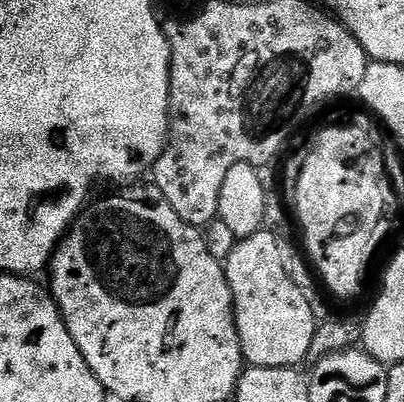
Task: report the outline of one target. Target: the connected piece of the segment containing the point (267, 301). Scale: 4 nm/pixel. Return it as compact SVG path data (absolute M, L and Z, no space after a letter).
M268 230L254 232L244 240L238 241L225 262L227 288L231 291L233 305L233 331L237 343L243 351L244 361L253 368L295 368L309 357L309 346L317 327L315 312L303 292L283 276L283 252L279 249L279 240Z

